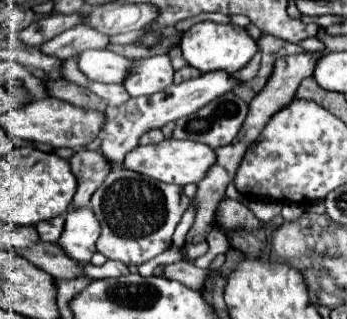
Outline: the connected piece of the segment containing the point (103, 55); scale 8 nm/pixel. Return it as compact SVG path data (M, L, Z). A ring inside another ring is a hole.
M89 49L79 53L77 67L89 81L101 83L123 83L129 73L129 59L111 53L107 49Z

